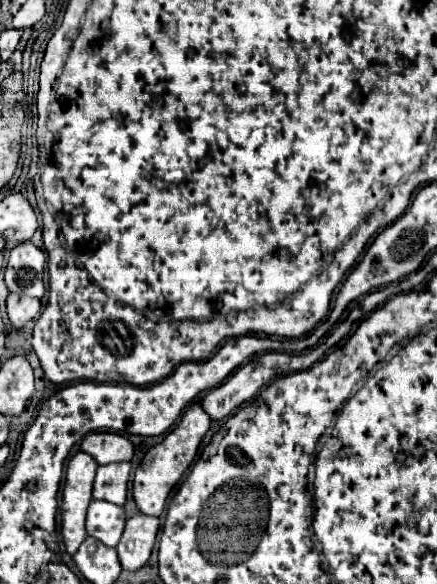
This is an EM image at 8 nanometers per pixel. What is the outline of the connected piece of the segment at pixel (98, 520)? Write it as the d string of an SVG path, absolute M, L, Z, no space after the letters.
M93 500L87 510L87 522L85 522L87 534L103 542L105 546L115 548L121 532L125 528L125 510L115 504L105 504L99 500Z

